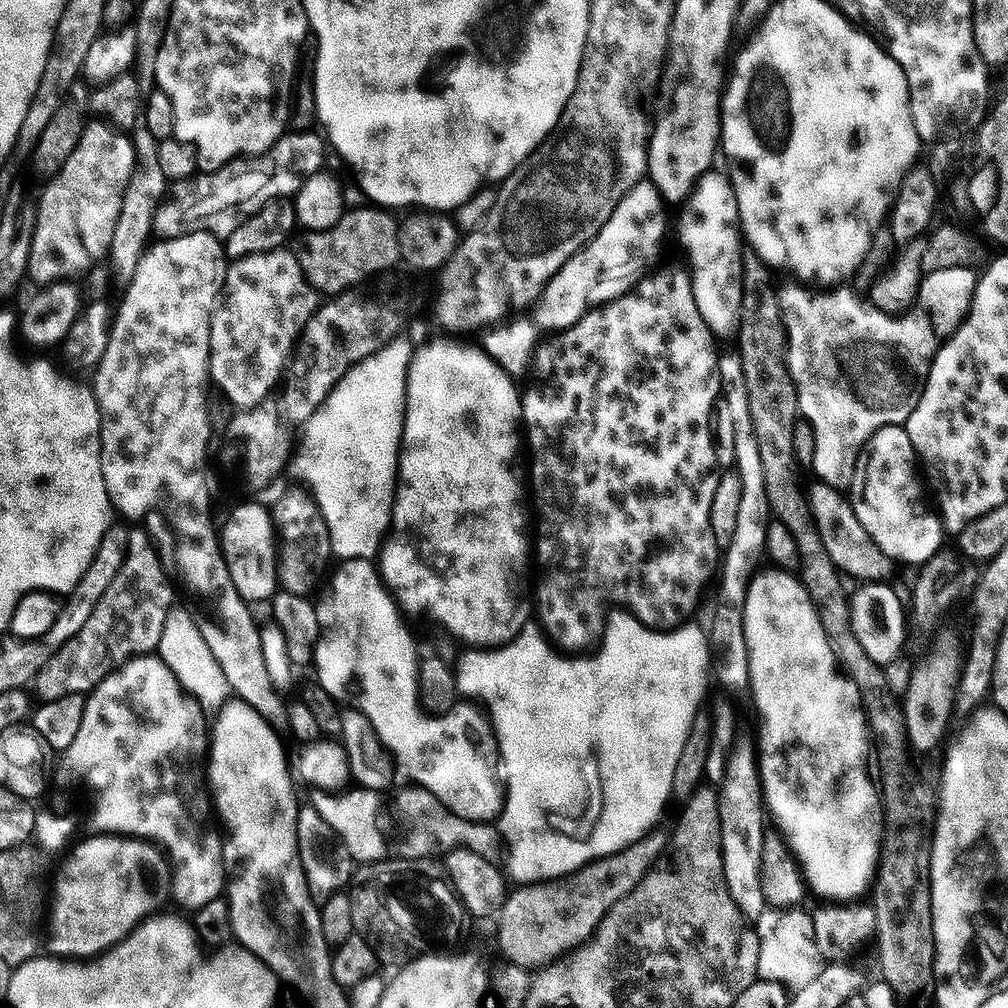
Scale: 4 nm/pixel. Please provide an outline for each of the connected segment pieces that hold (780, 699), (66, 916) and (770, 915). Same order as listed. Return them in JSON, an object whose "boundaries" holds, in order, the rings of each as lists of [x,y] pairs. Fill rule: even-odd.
{"boundaries":[[[[763,570],[757,571],[751,582],[748,584],[748,593],[746,594],[746,602],[744,603],[744,633],[746,634],[746,646],[748,647],[748,683],[750,685],[750,691],[752,690],[752,700],[756,703],[756,708],[760,711],[760,740],[758,736],[758,767],[760,770],[760,787],[764,790],[764,802],[766,805],[767,815],[772,820],[775,827],[778,829],[781,836],[784,837],[784,843],[787,844],[789,852],[792,853],[796,858],[796,863],[800,865],[800,871],[804,873],[804,882],[809,889],[812,888],[820,896],[825,896],[825,901],[828,902],[856,902],[860,895],[864,891],[873,887],[874,881],[877,879],[877,869],[880,863],[882,841],[884,838],[884,810],[882,807],[882,797],[878,791],[877,781],[874,776],[868,773],[868,756],[870,760],[870,748],[868,752],[868,740],[870,744],[870,729],[868,726],[867,719],[864,714],[864,705],[860,702],[860,691],[858,686],[854,686],[854,682],[848,676],[844,675],[839,664],[836,663],[834,654],[830,650],[830,642],[826,638],[826,633],[822,630],[822,622],[818,622],[818,614],[814,610],[812,605],[812,599],[803,584],[800,583],[799,579],[793,573],[786,572],[783,570],[771,570],[772,572],[763,572]]],[[[92,834],[89,840],[84,840],[68,857],[64,860],[64,865],[60,868],[60,873],[54,876],[54,891],[50,896],[50,928],[52,924],[52,937],[47,937],[48,944],[53,953],[61,958],[96,958],[101,954],[113,948],[120,943],[125,936],[137,928],[143,920],[147,920],[149,916],[157,911],[156,904],[160,904],[170,896],[170,870],[163,851],[160,851],[154,844],[141,841],[134,838],[123,838],[115,834]]],[[[795,908],[765,912],[756,920],[757,936],[760,939],[757,977],[776,981],[796,992],[808,988],[813,981],[819,979],[825,971],[826,962],[826,956],[820,952],[815,940],[812,915],[804,910]]]]}

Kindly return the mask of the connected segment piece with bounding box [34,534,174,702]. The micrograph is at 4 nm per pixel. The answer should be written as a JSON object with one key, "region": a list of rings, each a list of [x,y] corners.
{"region":[[[129,535],[122,570],[118,570],[106,594],[98,598],[98,606],[94,606],[82,630],[67,640],[36,675],[37,701],[62,698],[66,694],[87,694],[98,687],[112,669],[132,656],[155,653],[160,646],[162,626],[166,626],[167,612],[173,606],[172,584],[155,542],[148,536]]]}

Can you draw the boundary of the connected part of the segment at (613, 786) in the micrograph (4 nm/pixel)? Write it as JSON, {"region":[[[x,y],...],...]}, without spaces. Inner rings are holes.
{"region":[[[612,610],[606,617],[604,634],[598,647],[591,654],[584,654],[579,658],[569,658],[550,646],[543,631],[532,622],[525,624],[520,635],[512,639],[509,644],[502,644],[495,650],[464,650],[468,652],[461,654],[460,665],[457,663],[454,668],[456,691],[461,697],[468,696],[464,698],[481,696],[484,699],[483,707],[496,733],[498,760],[502,765],[502,783],[505,787],[504,809],[498,817],[498,827],[507,846],[506,858],[508,856],[509,860],[506,872],[511,879],[513,876],[516,882],[525,885],[571,876],[591,860],[600,860],[603,856],[612,856],[615,852],[631,847],[659,825],[656,823],[659,822],[664,807],[670,804],[678,754],[682,754],[682,748],[686,746],[686,738],[690,734],[696,713],[701,711],[703,704],[700,703],[703,702],[704,691],[708,688],[708,676],[710,680],[708,637],[703,627],[699,628],[692,623],[688,622],[671,630],[657,630],[648,628],[631,612]]]}

